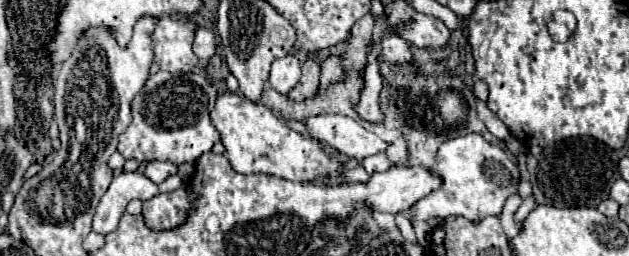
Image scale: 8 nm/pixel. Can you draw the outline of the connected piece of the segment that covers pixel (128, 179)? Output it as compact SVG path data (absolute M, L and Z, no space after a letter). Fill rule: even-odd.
M128 172L114 176L108 192L100 200L100 206L96 208L92 230L102 236L112 234L118 228L118 222L126 212L130 200L134 198L146 200L156 196L158 192L160 192L158 186L152 180L148 180L142 172Z

